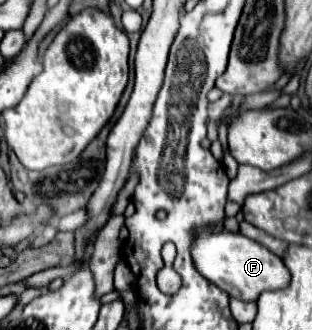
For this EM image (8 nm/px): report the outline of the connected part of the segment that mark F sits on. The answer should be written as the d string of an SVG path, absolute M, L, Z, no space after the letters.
M221 231L221 233L199 235L193 245L193 259L195 267L203 277L207 277L211 283L223 289L229 297L241 301L257 301L257 297L263 291L285 289L291 281L289 269L275 253L255 243L253 239L247 239L241 233Z

